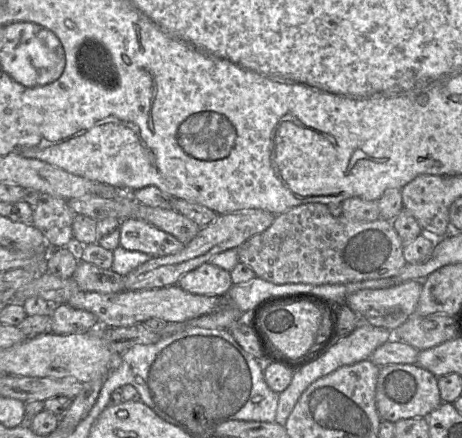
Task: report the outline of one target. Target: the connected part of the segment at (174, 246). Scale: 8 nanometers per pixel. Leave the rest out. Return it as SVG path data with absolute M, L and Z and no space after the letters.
M130 217L121 220L119 246L157 258L178 253L185 244L144 220Z

